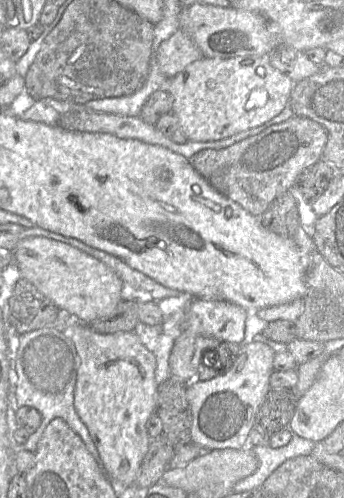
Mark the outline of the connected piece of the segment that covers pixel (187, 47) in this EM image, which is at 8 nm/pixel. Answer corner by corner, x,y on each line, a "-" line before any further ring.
181,29
162,41
155,52
158,67
168,79
173,78
187,65
202,57
199,48

